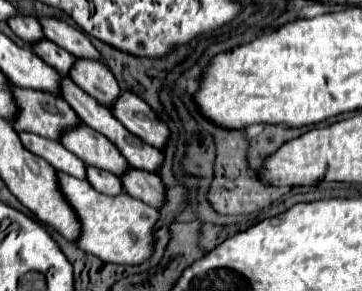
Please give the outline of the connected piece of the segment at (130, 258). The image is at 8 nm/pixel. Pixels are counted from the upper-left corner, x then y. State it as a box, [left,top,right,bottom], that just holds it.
[56,171,158,265]

